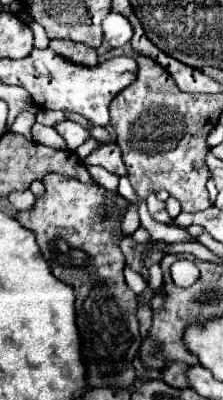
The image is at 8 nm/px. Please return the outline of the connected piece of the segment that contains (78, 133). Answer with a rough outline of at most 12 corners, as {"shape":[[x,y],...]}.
{"shape":[[60,121],[56,131],[68,149],[82,145],[90,133],[74,121]]}

